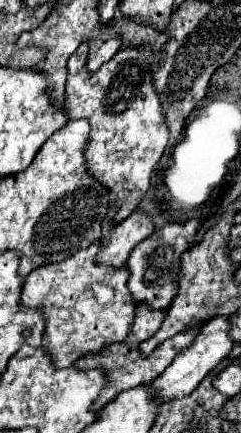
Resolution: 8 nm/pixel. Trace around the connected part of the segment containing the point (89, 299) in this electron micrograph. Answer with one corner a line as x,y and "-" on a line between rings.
100,241
80,249
60,263
48,263
34,269
22,289
22,305
44,307
46,329
42,347
54,357
56,367
70,367
76,359
110,343
124,341
134,323
136,301
126,289
128,267
110,267
96,261

